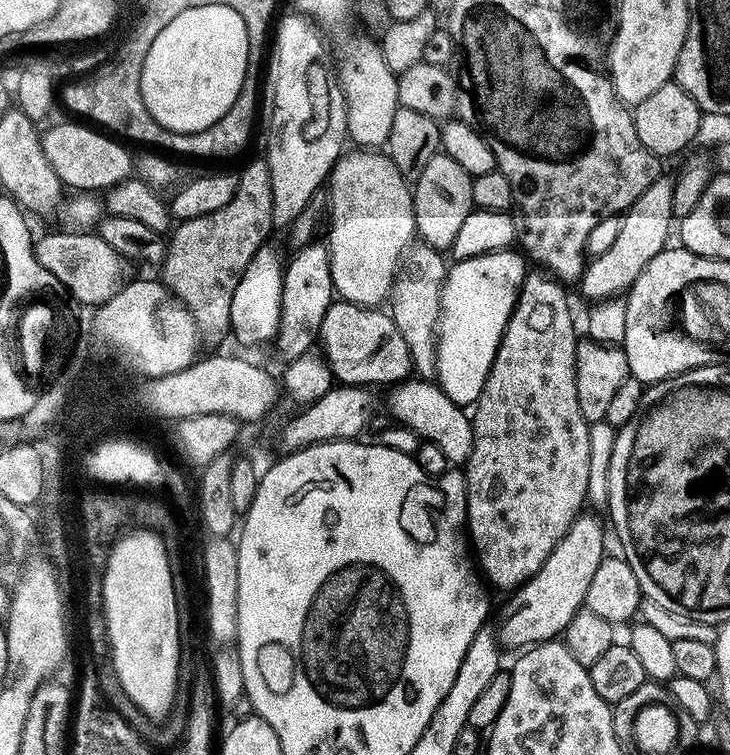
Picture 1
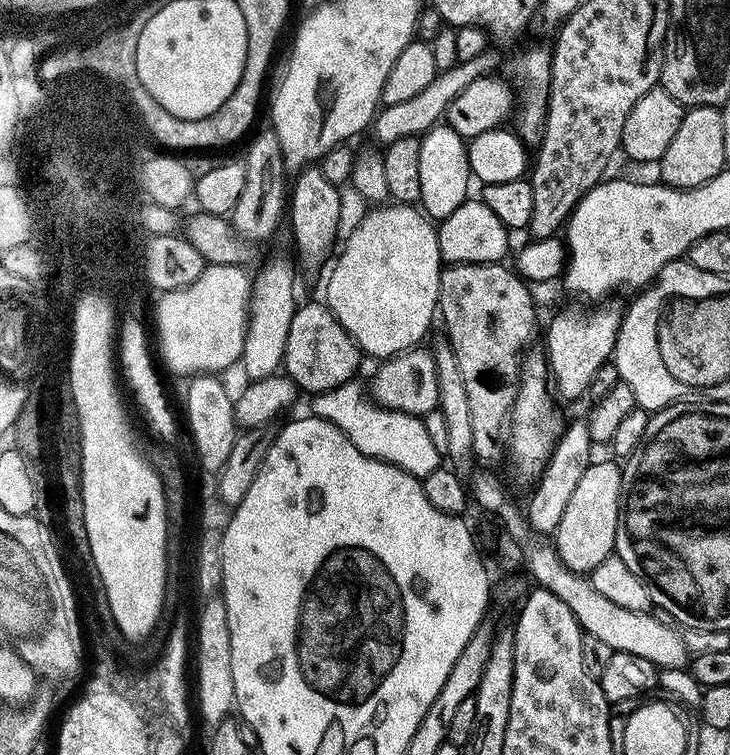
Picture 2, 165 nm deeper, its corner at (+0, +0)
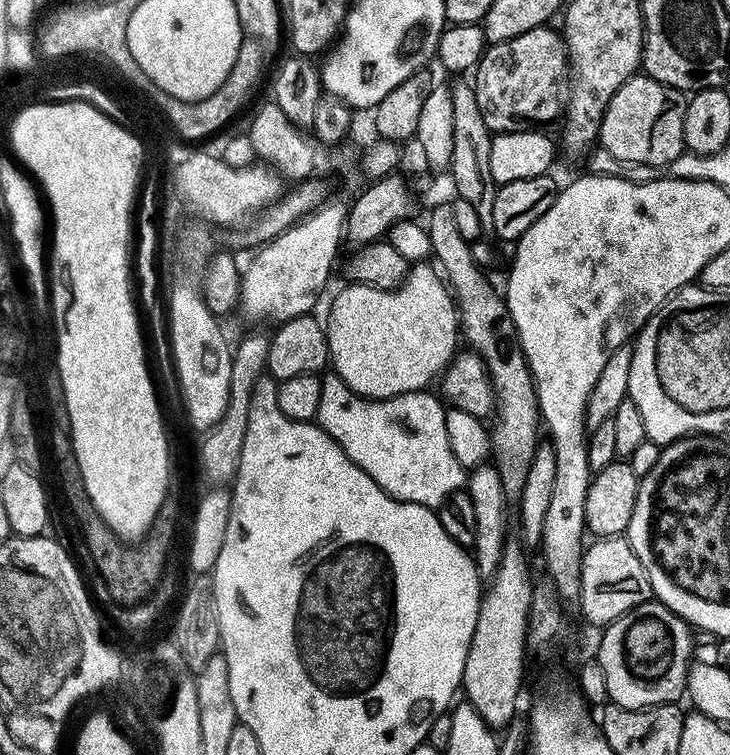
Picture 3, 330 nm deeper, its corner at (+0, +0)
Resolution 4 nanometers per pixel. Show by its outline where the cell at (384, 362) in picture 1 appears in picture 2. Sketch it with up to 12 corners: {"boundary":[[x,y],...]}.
{"boundary":[[328,305],[290,318],[283,371],[308,394],[353,379],[362,353]]}

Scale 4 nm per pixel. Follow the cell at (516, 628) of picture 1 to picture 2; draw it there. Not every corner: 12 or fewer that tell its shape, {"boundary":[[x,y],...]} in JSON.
{"boundary":[[597,459],[554,533],[561,562],[592,573],[616,546],[622,468]]}

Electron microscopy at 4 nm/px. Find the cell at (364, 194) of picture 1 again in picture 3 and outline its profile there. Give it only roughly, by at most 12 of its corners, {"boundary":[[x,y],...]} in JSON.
{"boundary":[[431,263],[400,287],[347,285],[326,319],[351,392],[429,387],[458,351],[458,313]]}

